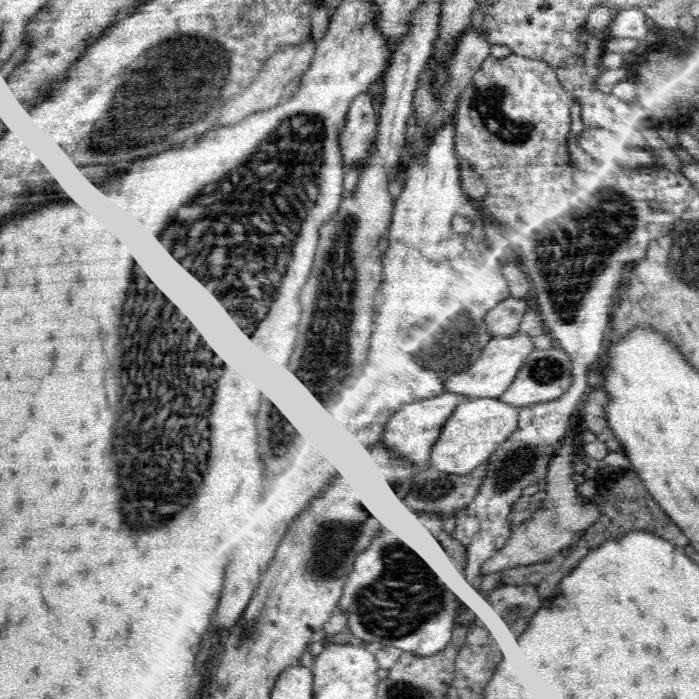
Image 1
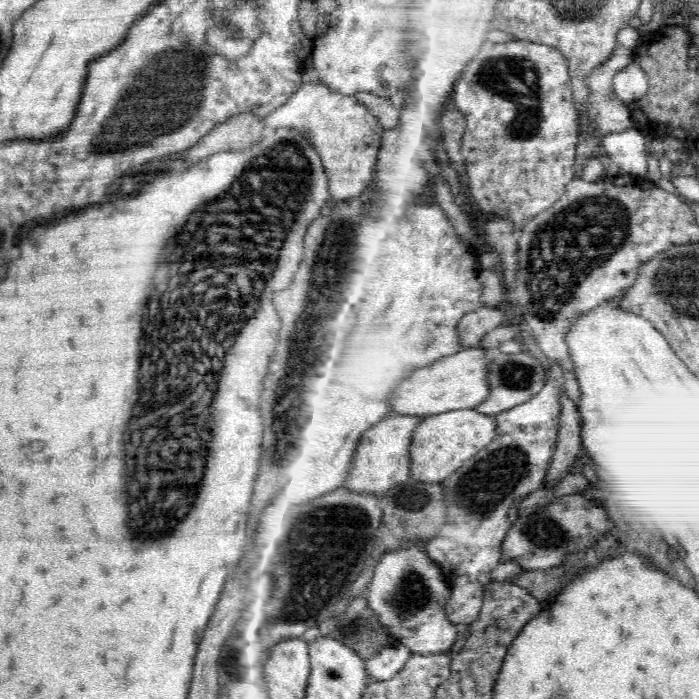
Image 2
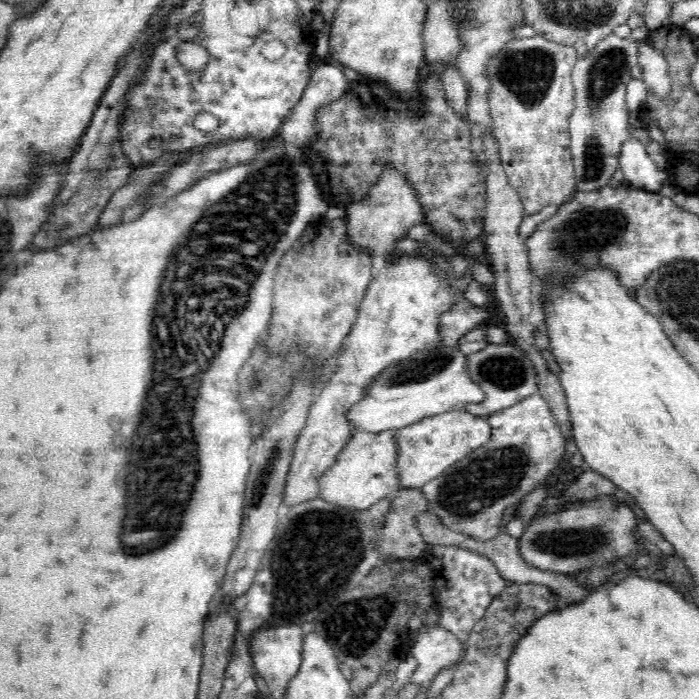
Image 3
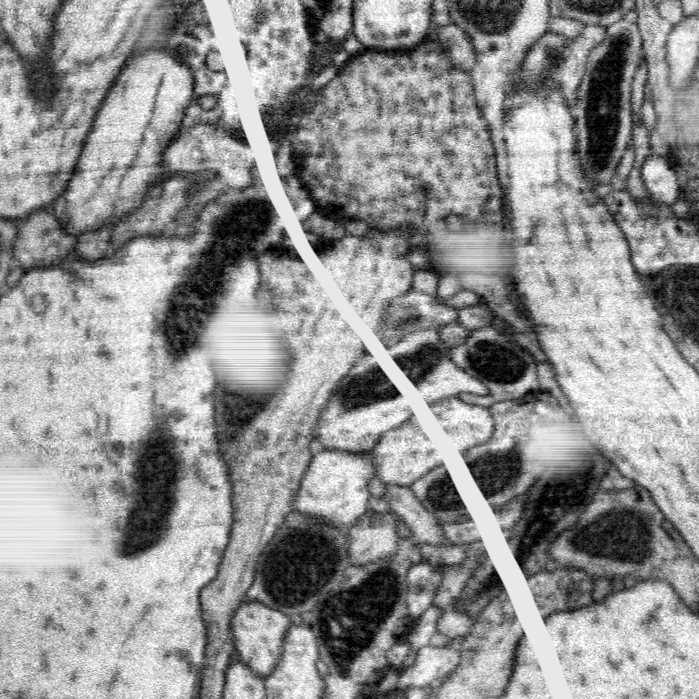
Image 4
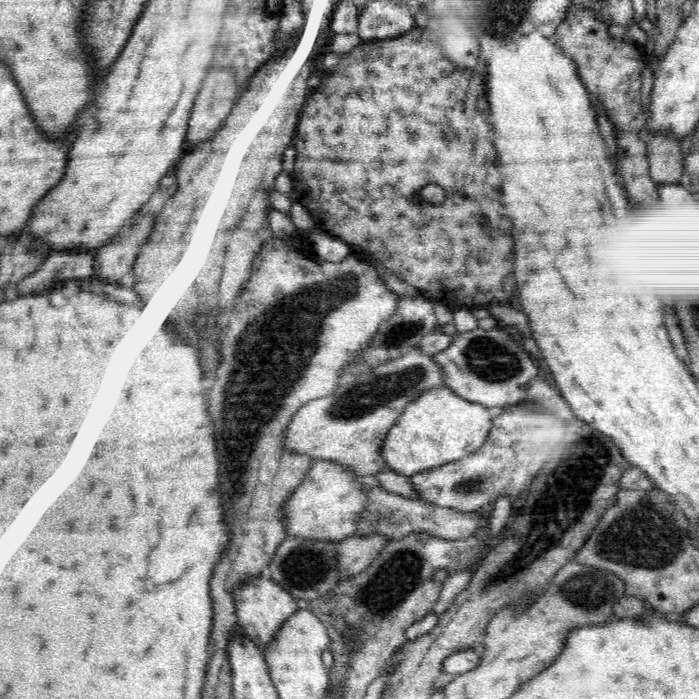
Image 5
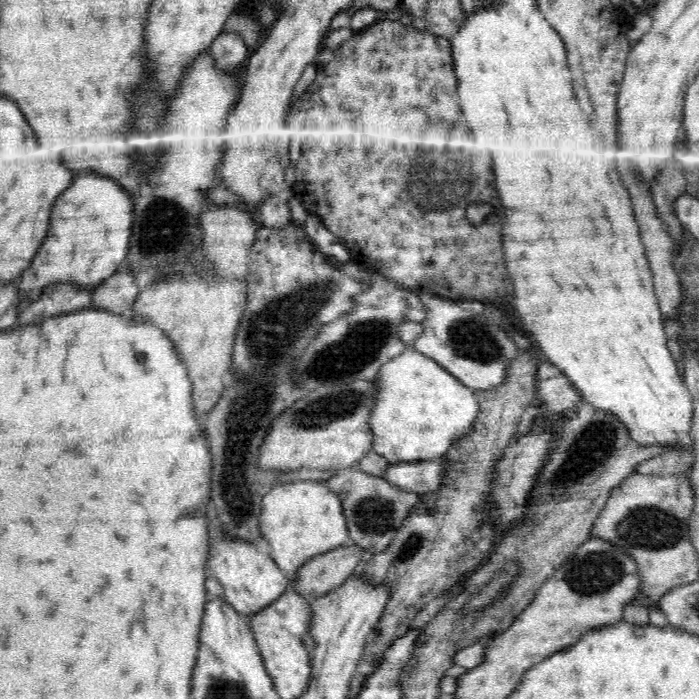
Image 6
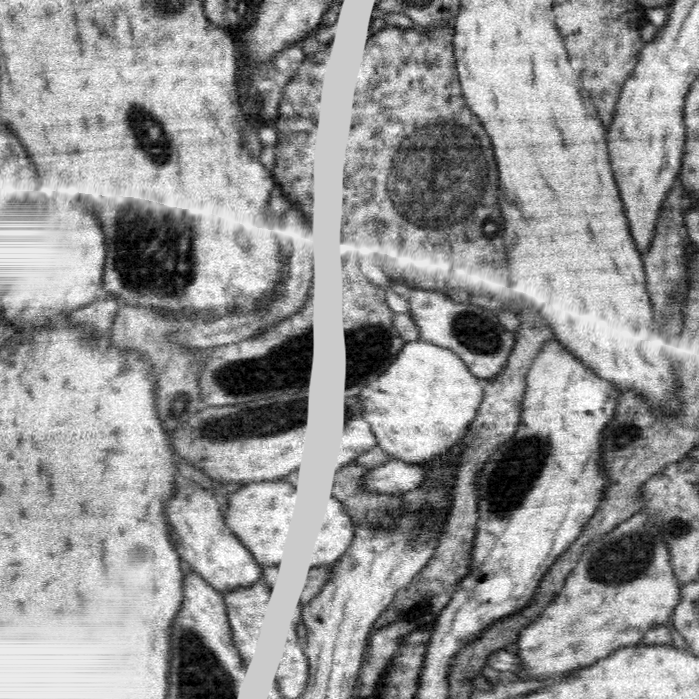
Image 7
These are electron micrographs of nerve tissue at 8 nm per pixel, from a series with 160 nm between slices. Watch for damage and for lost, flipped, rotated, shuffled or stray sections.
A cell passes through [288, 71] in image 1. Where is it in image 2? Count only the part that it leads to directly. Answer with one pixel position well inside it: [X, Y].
[238, 133]

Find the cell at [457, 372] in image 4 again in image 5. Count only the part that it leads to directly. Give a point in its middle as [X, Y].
[349, 428]

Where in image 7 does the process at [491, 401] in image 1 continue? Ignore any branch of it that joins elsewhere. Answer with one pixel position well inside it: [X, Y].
[424, 405]

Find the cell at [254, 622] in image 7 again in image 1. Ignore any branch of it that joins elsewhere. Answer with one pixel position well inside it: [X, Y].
[346, 683]

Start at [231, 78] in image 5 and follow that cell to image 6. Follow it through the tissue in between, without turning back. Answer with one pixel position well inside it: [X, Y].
[229, 51]

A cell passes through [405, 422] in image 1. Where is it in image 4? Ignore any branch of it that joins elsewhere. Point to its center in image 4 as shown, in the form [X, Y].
[335, 487]

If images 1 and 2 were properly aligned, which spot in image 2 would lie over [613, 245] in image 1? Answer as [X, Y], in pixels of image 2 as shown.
[594, 259]

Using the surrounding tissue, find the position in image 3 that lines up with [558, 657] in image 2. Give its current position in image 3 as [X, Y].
[557, 661]

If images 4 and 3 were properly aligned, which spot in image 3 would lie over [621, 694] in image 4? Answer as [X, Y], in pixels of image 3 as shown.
[615, 697]

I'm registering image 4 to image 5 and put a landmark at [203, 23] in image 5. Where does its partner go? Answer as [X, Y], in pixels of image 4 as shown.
[199, 31]

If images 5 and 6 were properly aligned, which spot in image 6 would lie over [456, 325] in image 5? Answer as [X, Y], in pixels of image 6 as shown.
[449, 317]

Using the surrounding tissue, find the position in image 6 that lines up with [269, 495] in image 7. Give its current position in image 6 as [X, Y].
[285, 497]

